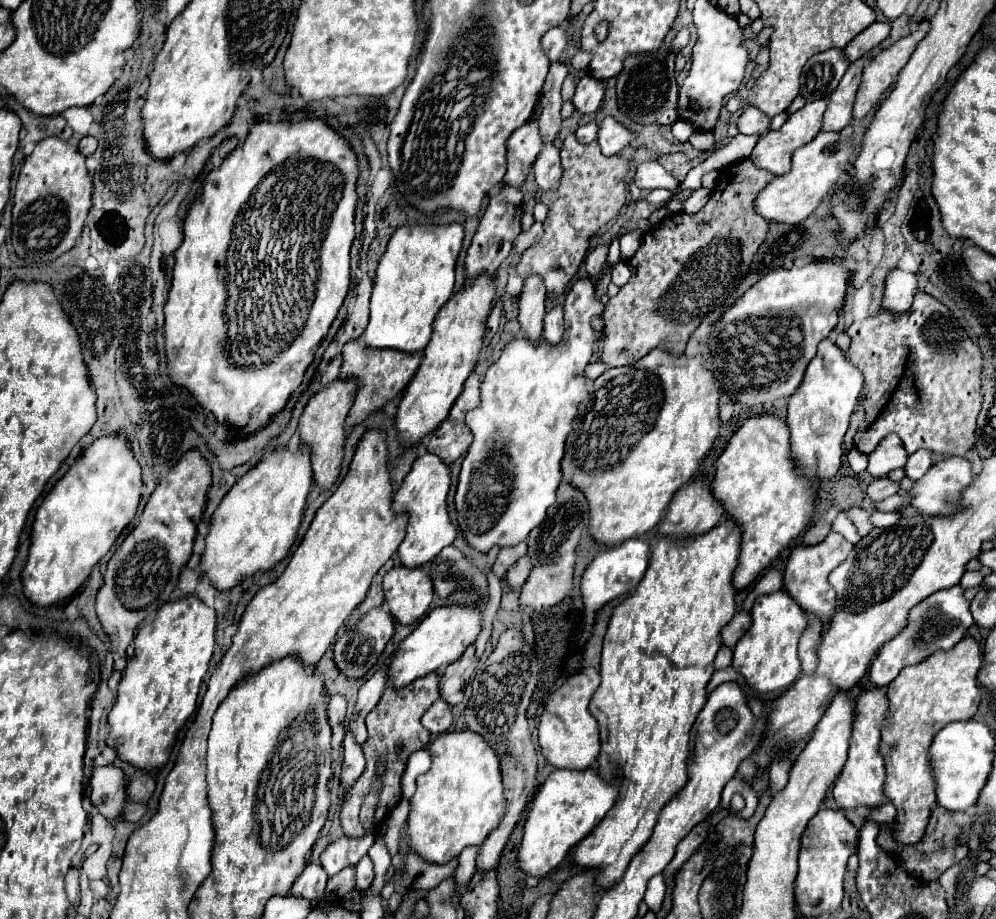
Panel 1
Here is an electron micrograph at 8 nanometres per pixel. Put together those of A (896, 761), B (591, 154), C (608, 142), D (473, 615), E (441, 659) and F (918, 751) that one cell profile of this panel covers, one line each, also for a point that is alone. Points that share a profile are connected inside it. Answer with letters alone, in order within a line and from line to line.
A F
B
C
D E

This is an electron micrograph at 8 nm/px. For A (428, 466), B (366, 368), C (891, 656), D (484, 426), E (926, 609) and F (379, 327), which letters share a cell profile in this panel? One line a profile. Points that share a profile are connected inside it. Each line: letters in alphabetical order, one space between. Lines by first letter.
A
B
C E
D
F

